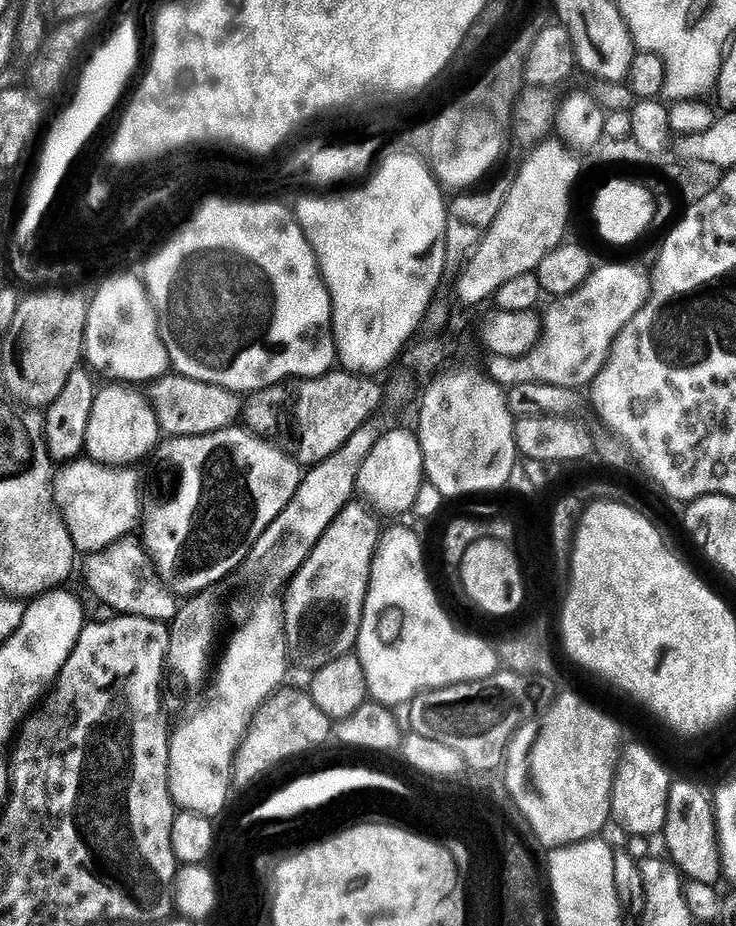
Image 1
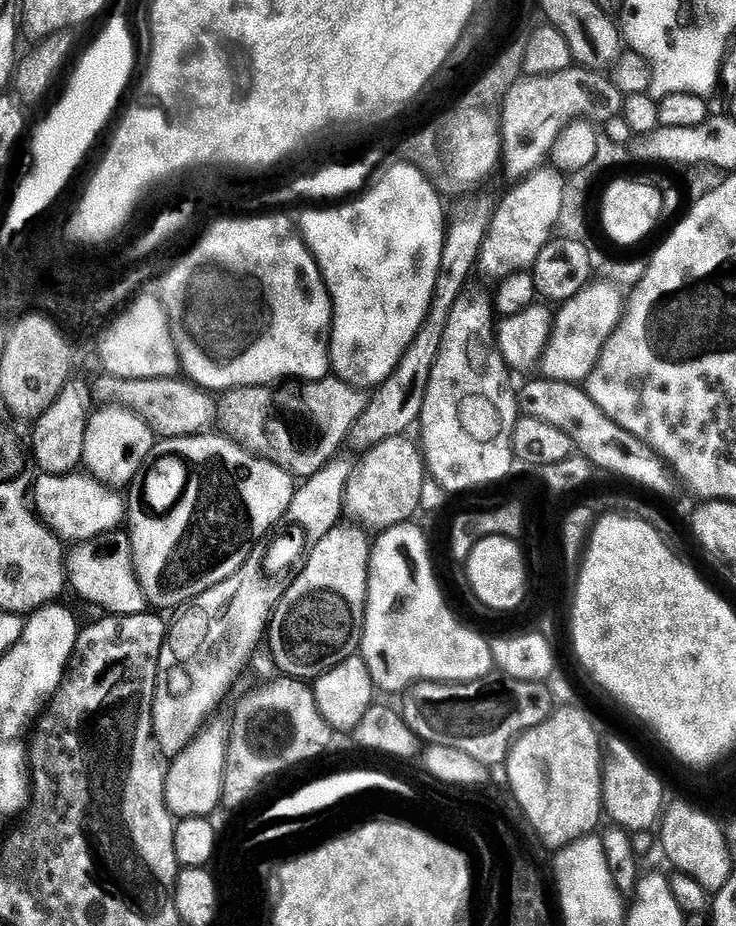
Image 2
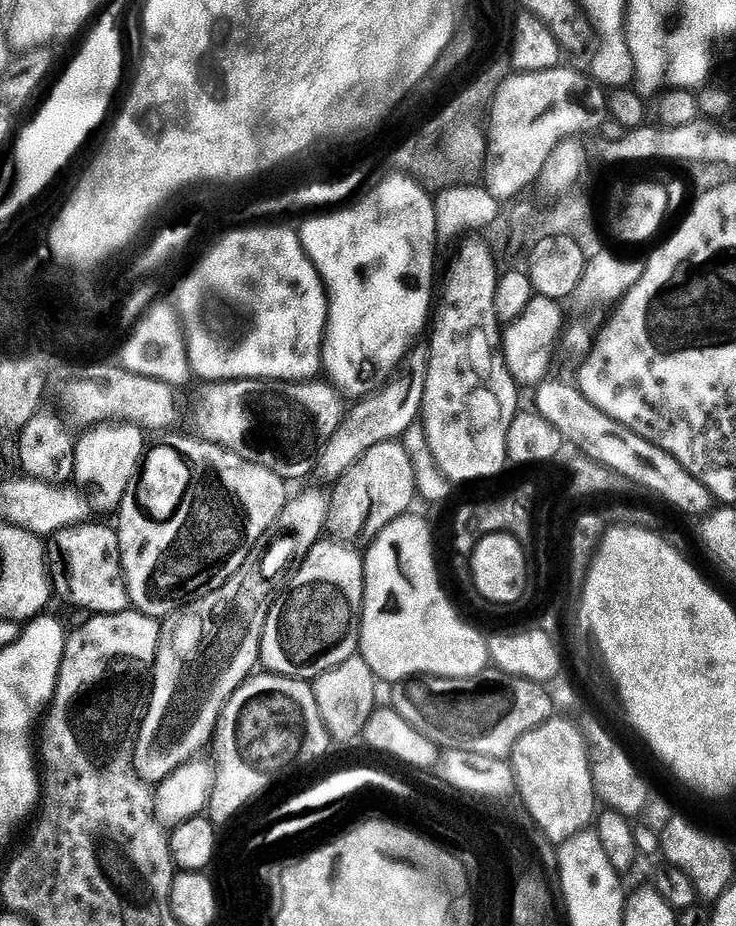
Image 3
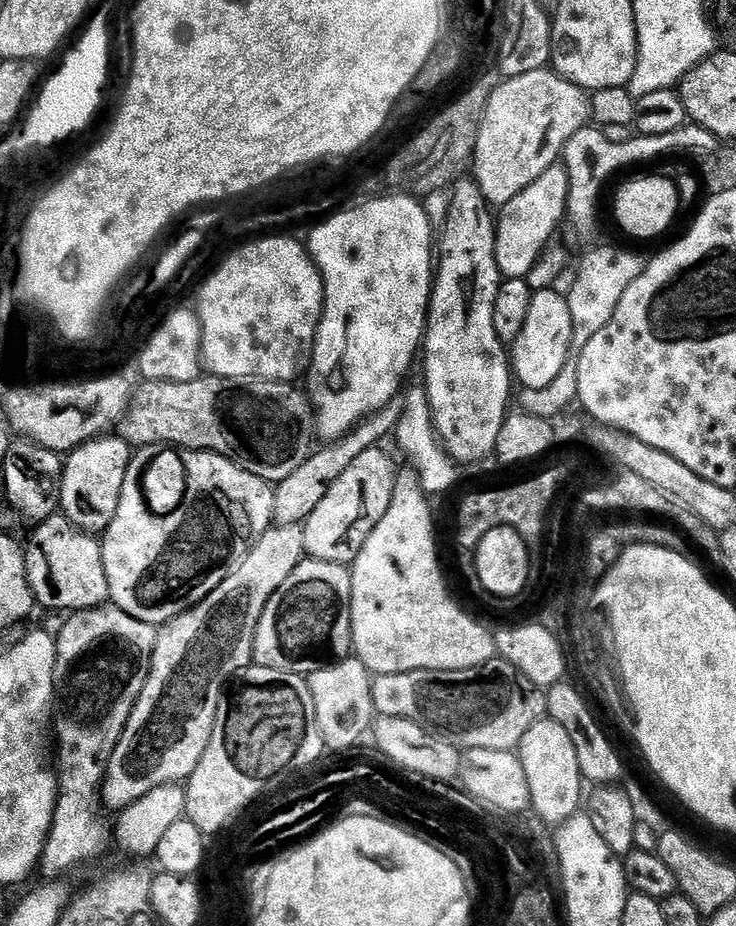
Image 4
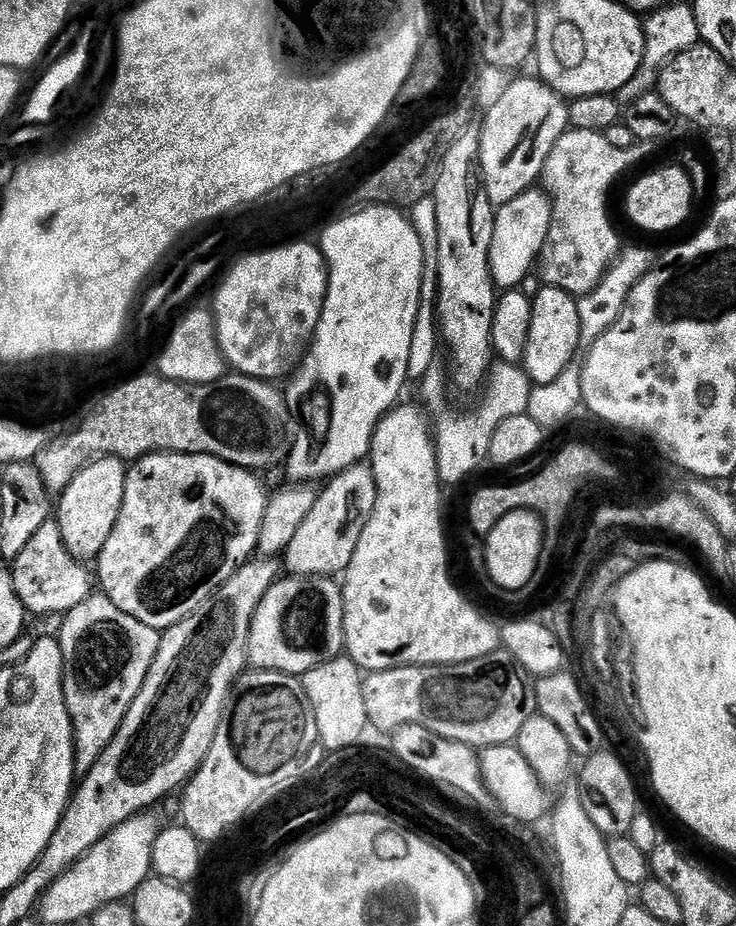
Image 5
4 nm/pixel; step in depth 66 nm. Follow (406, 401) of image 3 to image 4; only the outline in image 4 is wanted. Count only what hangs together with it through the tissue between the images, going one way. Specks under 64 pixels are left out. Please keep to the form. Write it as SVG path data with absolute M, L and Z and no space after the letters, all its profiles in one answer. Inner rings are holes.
M395 400L390 401L384 407L374 412L361 421L353 431L343 435L338 444L332 444L322 450L317 449L302 466L289 471L284 480L279 481L275 485L274 491L274 520L277 525L297 525L299 522L307 520L308 515L314 510L314 506L318 506L318 502L322 502L322 498L326 498L326 490L330 490L330 486L343 473L344 470L359 454L364 453L367 449L375 447L381 443L387 435L388 437L395 431L403 411L403 403Z

